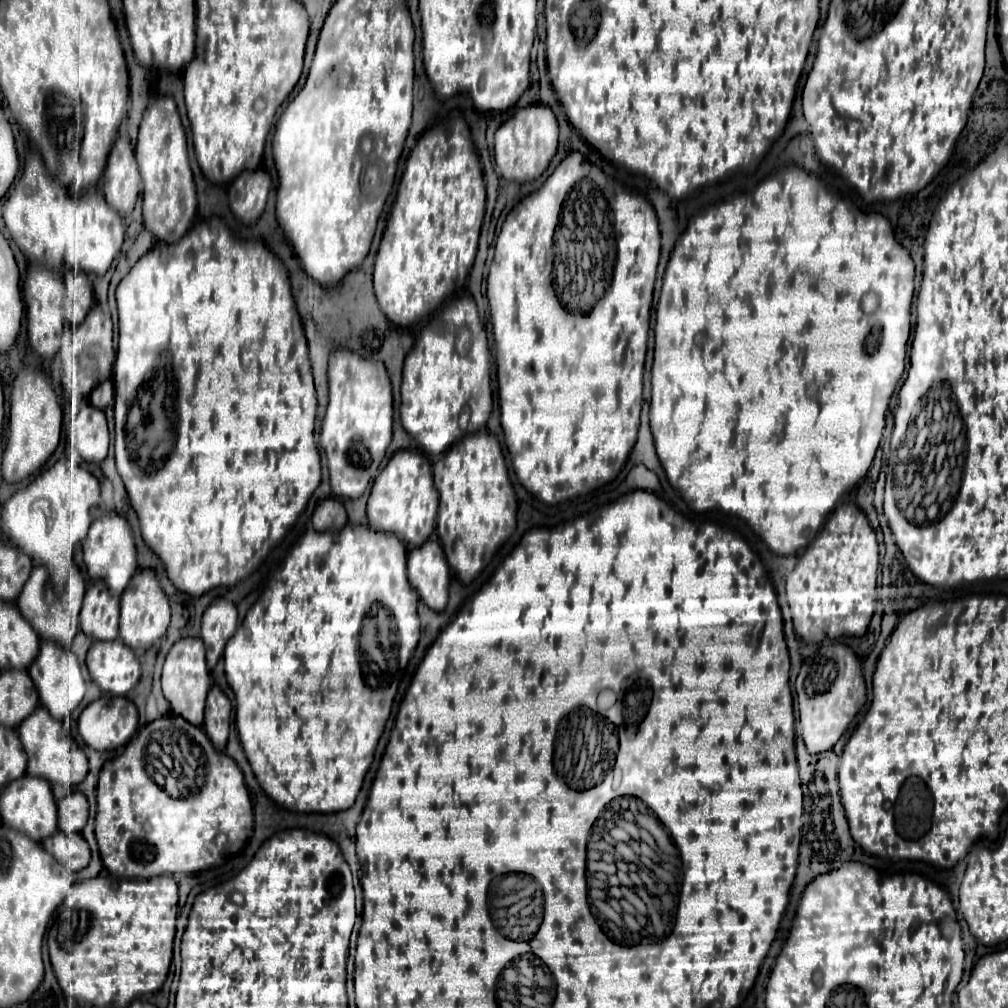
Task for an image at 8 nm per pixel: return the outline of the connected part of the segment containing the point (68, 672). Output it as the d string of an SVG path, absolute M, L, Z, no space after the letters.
M41 640L39 656L31 662L31 668L27 668L27 672L35 682L41 704L51 712L53 718L61 720L79 706L79 702L85 694L85 680L81 674L79 660L71 648L59 648L59 644L43 644L43 640Z

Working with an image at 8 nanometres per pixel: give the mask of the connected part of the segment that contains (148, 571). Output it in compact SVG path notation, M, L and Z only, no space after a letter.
M139 568L131 578L131 584L121 594L121 620L119 638L133 650L147 650L153 646L167 630L171 620L171 608L165 590L153 568Z

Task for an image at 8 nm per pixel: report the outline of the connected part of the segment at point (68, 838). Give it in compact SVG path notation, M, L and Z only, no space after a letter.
M57 830L53 836L43 840L43 848L71 872L85 868L91 858L89 844L81 834L65 834Z

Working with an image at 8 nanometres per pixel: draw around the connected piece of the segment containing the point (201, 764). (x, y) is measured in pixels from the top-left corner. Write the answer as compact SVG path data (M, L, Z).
M165 714L141 728L121 756L107 760L97 784L95 836L105 868L121 878L193 874L235 854L253 832L253 806L237 762L219 752L201 726Z

